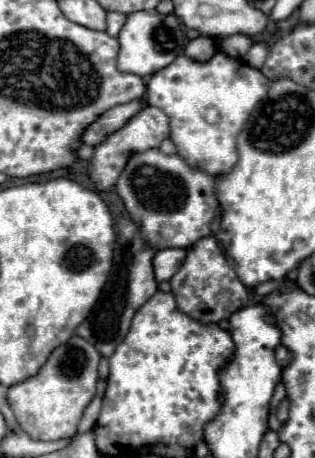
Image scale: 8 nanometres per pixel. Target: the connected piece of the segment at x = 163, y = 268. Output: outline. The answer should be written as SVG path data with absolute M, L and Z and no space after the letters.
M167 248L167 250L157 250L153 256L153 272L155 280L171 280L171 276L179 270L179 266L185 260L185 250L183 248Z

